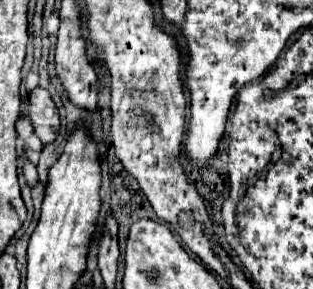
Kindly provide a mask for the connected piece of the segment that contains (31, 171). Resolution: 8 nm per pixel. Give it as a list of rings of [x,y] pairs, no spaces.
[[[19,151],[19,155],[23,157],[23,161],[25,161],[25,167],[23,167],[23,173],[25,173],[25,179],[27,179],[27,183],[29,183],[29,187],[35,187],[37,185],[37,169],[35,169],[35,165],[31,165],[27,159],[25,159],[25,155],[23,155],[23,151]]]

